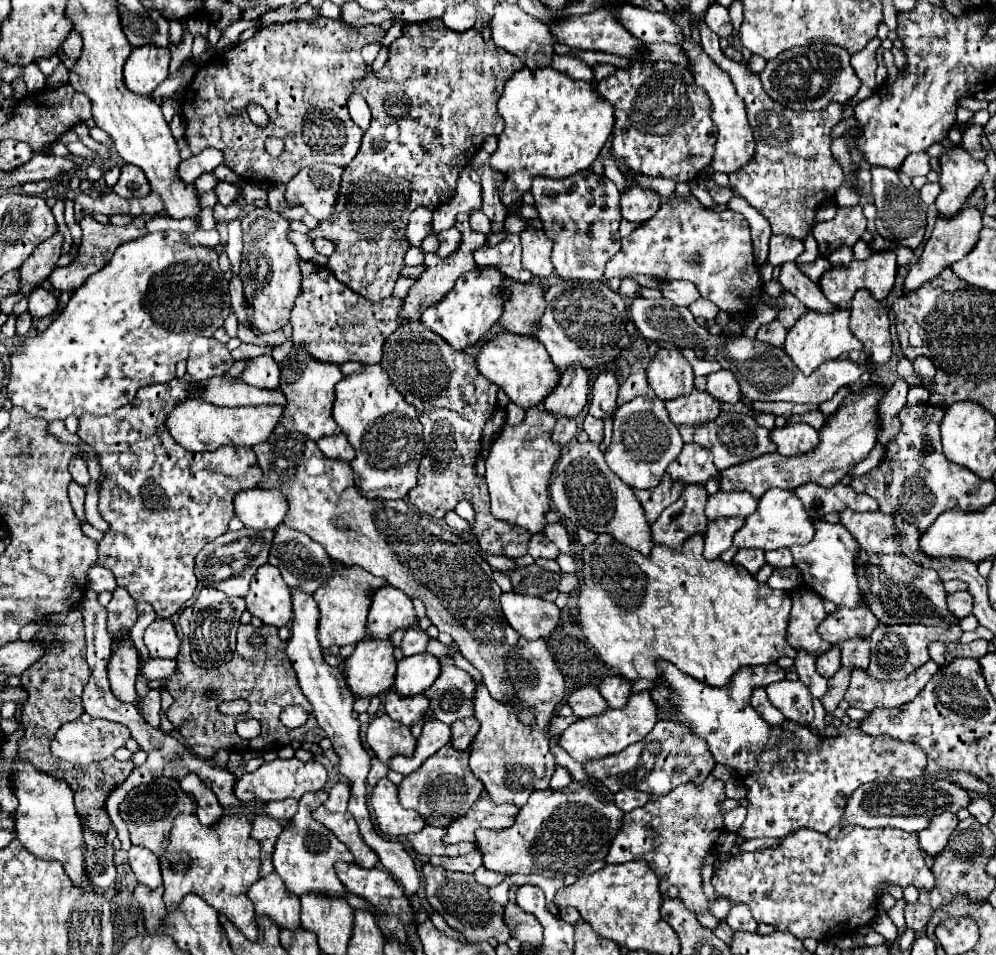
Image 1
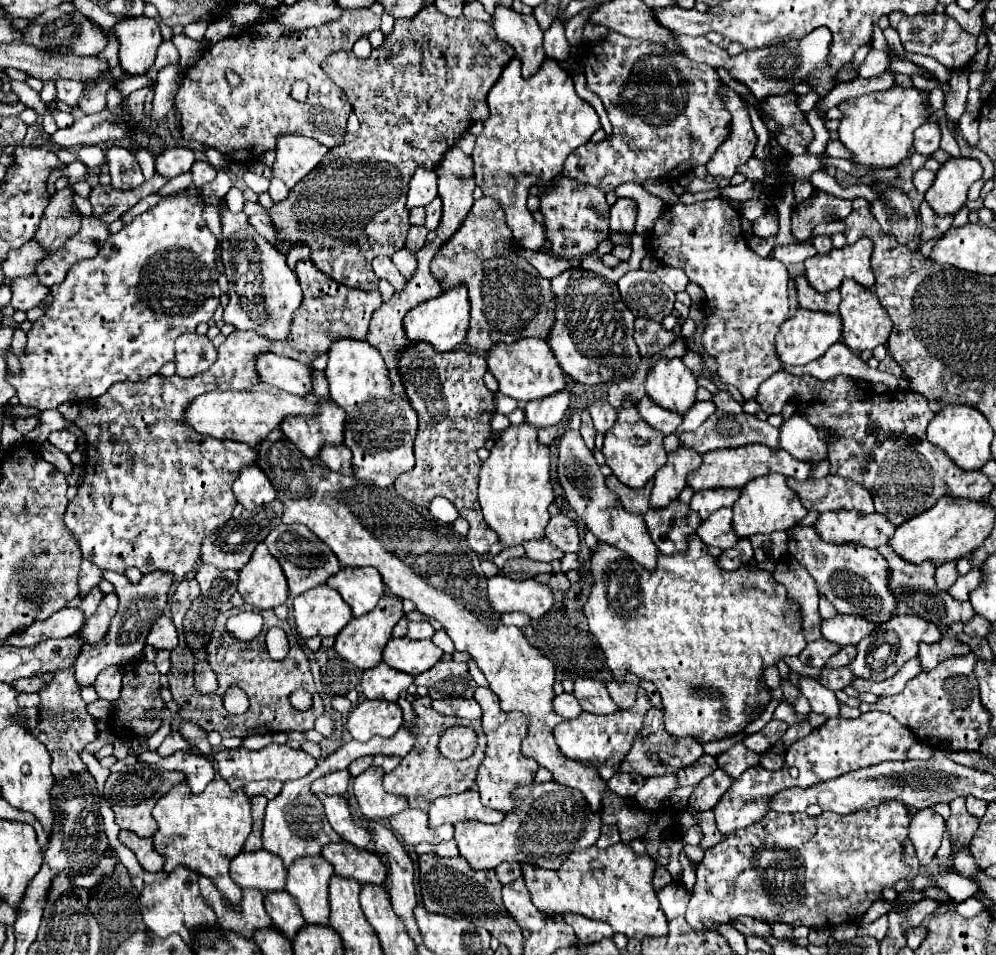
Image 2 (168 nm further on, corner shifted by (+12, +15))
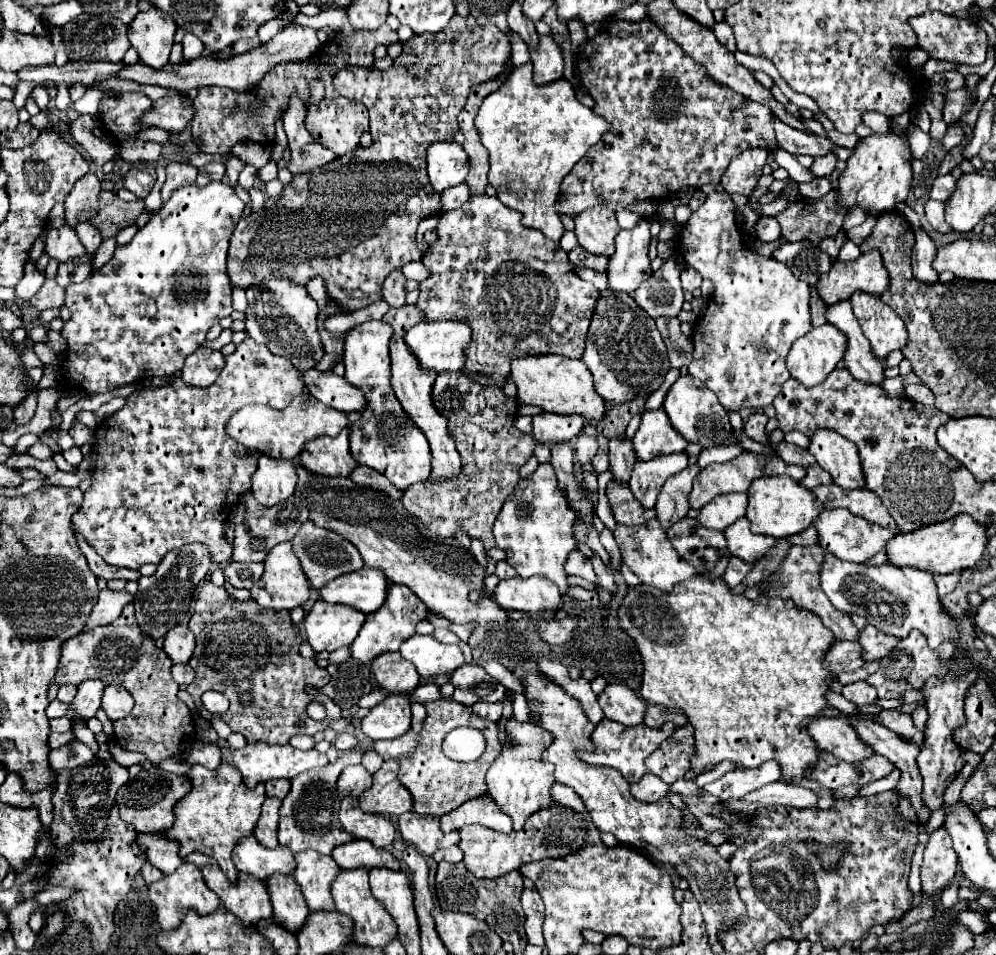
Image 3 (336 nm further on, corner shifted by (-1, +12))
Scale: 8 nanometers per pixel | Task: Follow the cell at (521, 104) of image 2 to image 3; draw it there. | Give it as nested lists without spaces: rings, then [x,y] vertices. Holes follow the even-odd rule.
[[[528,61],[514,67],[500,89],[484,99],[474,125],[482,145],[488,149],[488,181],[496,189],[496,197],[506,207],[524,213],[524,227],[540,229],[558,243],[564,235],[564,225],[554,207],[560,183],[608,131],[608,121],[584,107],[566,79],[548,87],[534,85],[532,63]]]

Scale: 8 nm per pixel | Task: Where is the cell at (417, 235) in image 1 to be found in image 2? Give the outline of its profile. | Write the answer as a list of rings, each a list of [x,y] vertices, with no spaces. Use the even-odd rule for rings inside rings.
[[[417,168],[415,176],[411,178],[409,184],[409,194],[407,194],[407,210],[425,206],[437,196],[437,174],[427,172],[425,168]]]

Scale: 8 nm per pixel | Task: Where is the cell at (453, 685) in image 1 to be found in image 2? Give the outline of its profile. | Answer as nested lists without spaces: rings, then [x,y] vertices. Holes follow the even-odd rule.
[[[443,658],[439,664],[415,678],[415,686],[425,686],[431,700],[451,700],[451,698],[473,698],[475,682],[467,672],[465,662],[453,658]]]

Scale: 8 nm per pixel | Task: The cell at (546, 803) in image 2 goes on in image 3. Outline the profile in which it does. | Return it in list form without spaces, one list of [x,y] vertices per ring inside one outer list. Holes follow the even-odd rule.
[[[556,805],[532,815],[532,819],[528,819],[522,831],[518,833],[514,831],[514,837],[510,837],[510,833],[504,835],[488,831],[486,827],[480,825],[462,827],[458,847],[464,853],[462,861],[468,871],[472,871],[478,879],[496,879],[508,871],[518,869],[524,863],[540,861],[546,857],[570,855],[584,845],[584,835],[586,835],[586,821],[582,821],[570,807]]]

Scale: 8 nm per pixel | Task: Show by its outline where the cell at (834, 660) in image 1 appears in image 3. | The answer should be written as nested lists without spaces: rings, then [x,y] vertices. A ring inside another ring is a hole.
[[[838,641],[836,647],[832,647],[832,651],[828,653],[828,667],[832,667],[832,671],[838,671],[838,673],[856,671],[866,663],[862,655],[864,655],[864,649],[860,647],[860,643]]]

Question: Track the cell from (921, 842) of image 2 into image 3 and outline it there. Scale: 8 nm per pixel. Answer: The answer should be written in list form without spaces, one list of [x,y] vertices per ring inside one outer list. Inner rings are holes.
[[[940,827],[930,835],[924,851],[924,861],[920,867],[922,893],[930,895],[942,891],[956,875],[956,867],[956,851],[952,851],[952,841],[948,839],[948,833],[944,831],[944,827]]]

